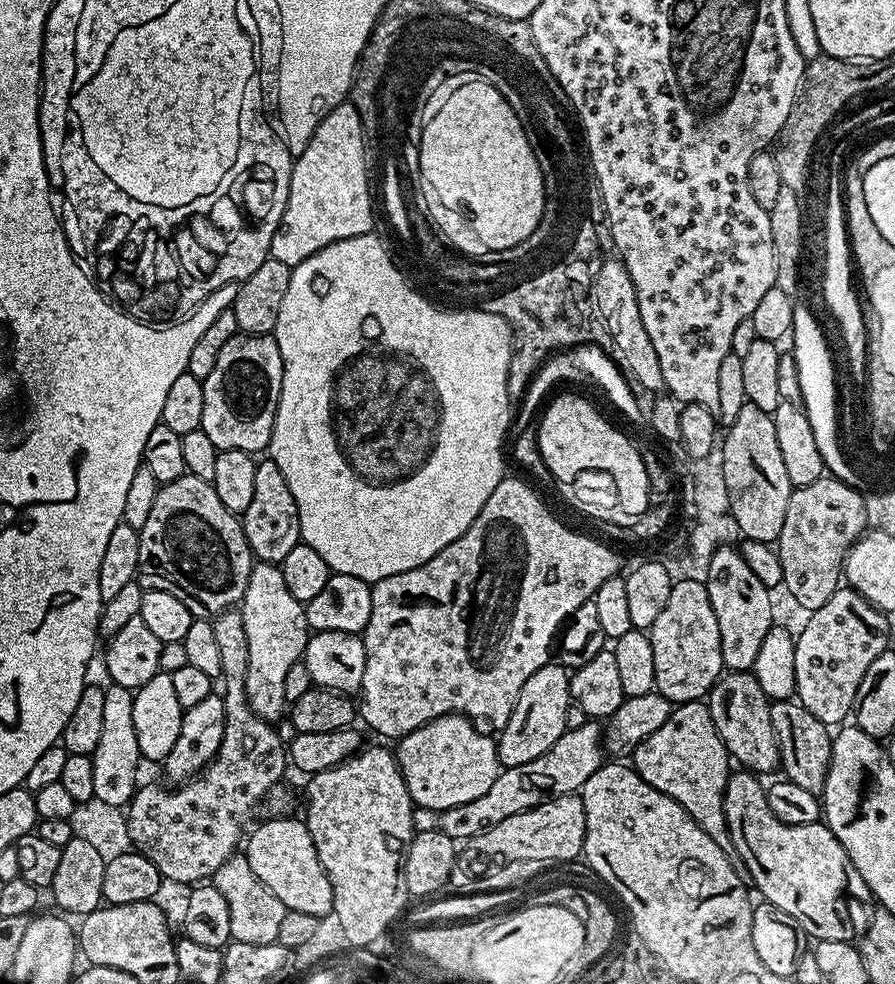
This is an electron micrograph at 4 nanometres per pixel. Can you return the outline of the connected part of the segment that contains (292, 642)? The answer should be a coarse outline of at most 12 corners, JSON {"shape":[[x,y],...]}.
{"shape":[[256,562],[238,610],[248,701],[286,712],[286,673],[310,635],[279,564]]}

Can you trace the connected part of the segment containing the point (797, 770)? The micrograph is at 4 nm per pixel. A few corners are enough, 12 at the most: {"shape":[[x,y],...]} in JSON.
{"shape":[[795,699],[768,705],[780,768],[823,793],[829,725]]}

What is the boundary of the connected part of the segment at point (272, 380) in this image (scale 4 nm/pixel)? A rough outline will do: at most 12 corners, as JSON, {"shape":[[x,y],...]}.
{"shape":[[237,334],[204,382],[217,450],[267,449],[282,390],[275,335]]}

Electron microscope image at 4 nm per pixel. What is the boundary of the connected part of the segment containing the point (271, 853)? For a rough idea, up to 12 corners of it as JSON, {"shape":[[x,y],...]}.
{"shape":[[303,819],[251,829],[246,862],[289,912],[332,912]]}

